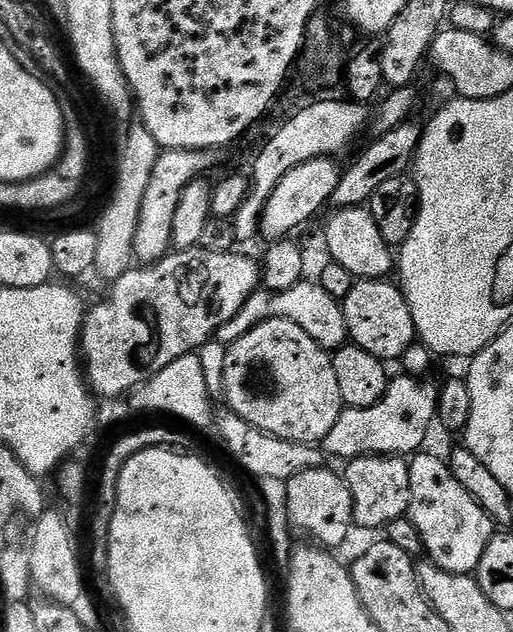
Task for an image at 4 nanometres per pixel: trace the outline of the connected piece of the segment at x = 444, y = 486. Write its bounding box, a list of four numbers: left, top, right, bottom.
[406,452,494,574]

